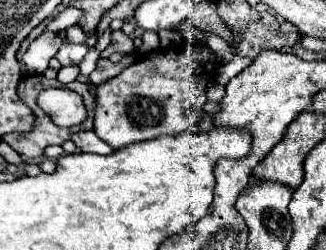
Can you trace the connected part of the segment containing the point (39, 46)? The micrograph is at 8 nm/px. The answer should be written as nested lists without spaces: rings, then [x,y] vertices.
[[[41,33],[21,57],[21,75],[43,75],[49,67],[49,61],[55,57],[59,47],[63,45],[57,33]]]

